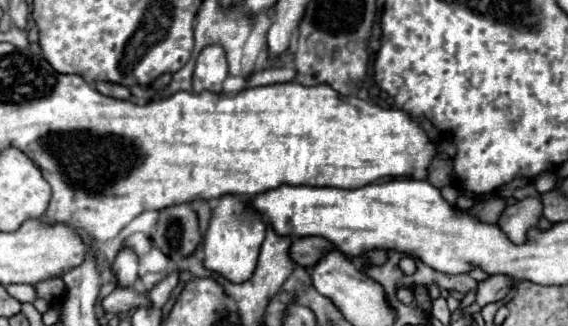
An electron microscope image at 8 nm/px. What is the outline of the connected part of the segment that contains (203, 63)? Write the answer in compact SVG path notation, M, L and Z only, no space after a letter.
M207 45L197 57L197 65L193 73L193 91L221 93L225 79L227 79L225 49L221 49L221 45Z

